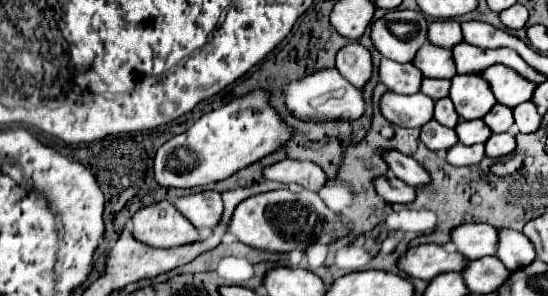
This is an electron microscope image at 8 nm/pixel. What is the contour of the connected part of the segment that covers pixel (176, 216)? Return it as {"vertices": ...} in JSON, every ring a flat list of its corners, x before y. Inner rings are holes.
{"vertices":[[168,200,142,208,134,214,132,222,134,238,152,248,174,248,202,240,192,222]]}

